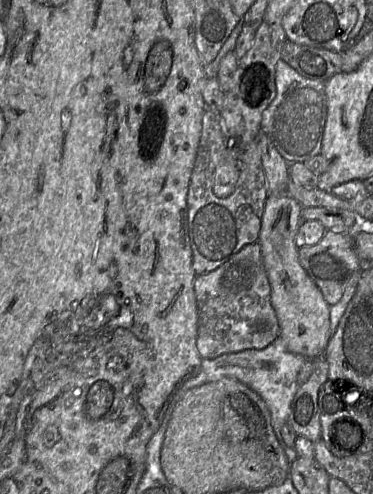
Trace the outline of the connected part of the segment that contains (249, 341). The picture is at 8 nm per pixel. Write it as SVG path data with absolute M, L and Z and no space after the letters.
M259 242L243 247L217 269L201 274L194 281L198 309L196 346L202 359L249 349L263 349L280 335L271 304L271 287Z

